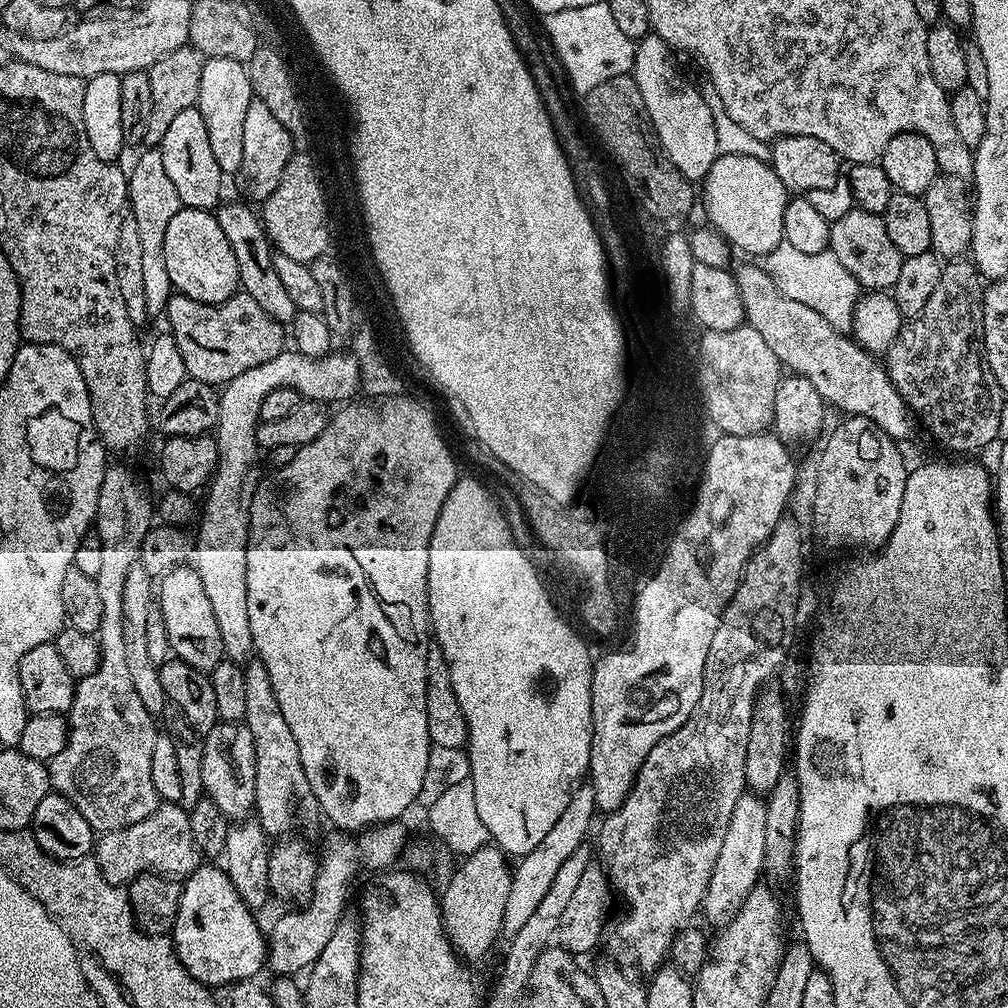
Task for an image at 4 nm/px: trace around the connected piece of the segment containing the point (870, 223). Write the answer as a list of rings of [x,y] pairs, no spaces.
[[[853,207],[852,212],[844,212],[830,223],[830,242],[828,251],[832,252],[857,280],[864,290],[891,290],[898,282],[905,256],[894,246],[890,234],[886,234],[886,222],[883,216],[875,216],[866,210]]]

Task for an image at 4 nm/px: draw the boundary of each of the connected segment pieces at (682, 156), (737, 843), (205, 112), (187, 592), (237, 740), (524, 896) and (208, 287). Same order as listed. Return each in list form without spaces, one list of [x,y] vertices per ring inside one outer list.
[[[650,32],[637,41],[632,52],[630,75],[646,102],[652,129],[660,140],[664,152],[678,166],[687,180],[703,181],[718,155],[718,132],[714,130],[714,118],[705,93],[700,93],[676,65],[677,55],[662,37]]]
[[[745,794],[738,798],[738,806],[734,806],[734,814],[730,816],[730,826],[726,826],[726,839],[722,842],[722,851],[718,853],[718,862],[710,874],[708,889],[704,895],[702,916],[705,916],[715,926],[723,926],[735,916],[742,902],[750,894],[750,890],[757,887],[756,878],[763,866],[766,866],[766,814],[765,801],[756,794]]]
[[[207,57],[202,66],[202,82],[198,82],[198,98],[195,107],[199,108],[206,122],[206,134],[210,137],[210,147],[218,166],[226,174],[239,173],[242,166],[242,129],[246,123],[246,110],[254,98],[252,83],[248,77],[247,67],[234,58]]]
[[[195,567],[171,568],[165,576],[159,577],[158,603],[166,622],[171,655],[186,662],[186,666],[194,666],[194,670],[211,674],[214,666],[218,666],[218,662],[225,659],[222,630],[218,630],[214,609],[210,607],[210,597],[202,587],[202,578]]]
[[[217,722],[203,737],[202,782],[207,799],[222,810],[229,821],[236,822],[247,817],[253,811],[256,802],[256,755],[254,754],[254,734],[250,734],[248,725],[243,722]]]
[[[590,780],[581,781],[579,787],[572,792],[571,801],[567,803],[566,810],[550,828],[545,838],[542,838],[530,854],[519,859],[518,866],[513,869],[510,895],[506,900],[506,909],[503,915],[503,933],[511,936],[522,930],[523,923],[534,914],[535,907],[542,902],[543,895],[550,890],[559,867],[581,844],[587,841],[587,834],[596,815],[597,806],[594,802],[594,786]]]
[[[181,206],[166,230],[164,249],[166,250],[166,271],[170,274],[173,289],[179,295],[189,296],[203,304],[221,304],[236,295],[240,288],[238,262],[234,258],[234,250],[230,250],[230,242],[226,242],[226,234],[222,234],[222,226],[218,226],[215,215],[211,211]]]

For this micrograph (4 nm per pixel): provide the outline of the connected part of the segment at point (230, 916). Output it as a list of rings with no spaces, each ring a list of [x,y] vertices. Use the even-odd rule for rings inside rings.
[[[204,862],[183,881],[180,906],[170,933],[182,966],[198,982],[209,986],[231,986],[238,980],[259,977],[268,958],[266,932],[260,929],[253,909],[238,894],[227,871]]]

